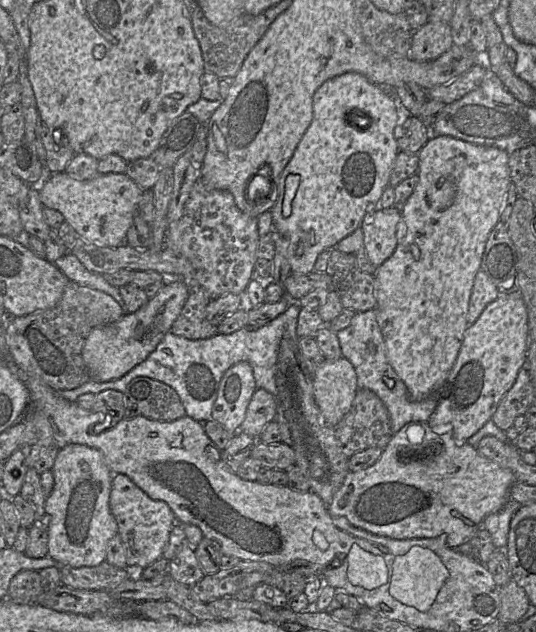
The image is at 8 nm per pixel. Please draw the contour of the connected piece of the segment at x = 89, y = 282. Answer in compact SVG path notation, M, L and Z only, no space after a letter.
M69 252L58 258L54 264L69 280L110 295L123 308L124 313L127 313L119 288L110 285L103 275L89 271L75 255Z

